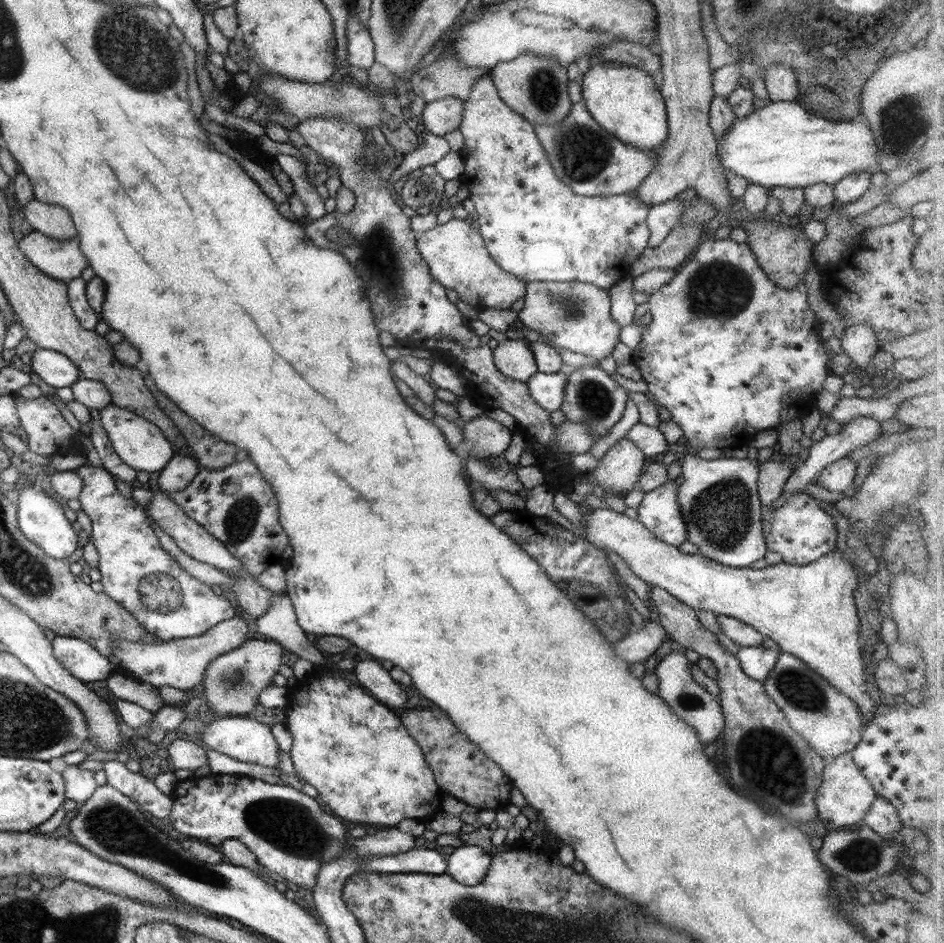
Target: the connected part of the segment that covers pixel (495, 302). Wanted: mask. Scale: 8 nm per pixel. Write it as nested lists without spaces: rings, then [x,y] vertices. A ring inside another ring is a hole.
[[[451,217],[444,221],[443,224],[437,224],[434,228],[427,230],[424,234],[417,237],[417,249],[422,255],[424,262],[428,264],[432,279],[442,285],[447,291],[453,290],[456,292],[462,302],[466,302],[466,304],[470,304],[474,308],[508,310],[516,300],[526,294],[527,284],[520,278],[512,276],[513,274],[502,270],[496,264],[496,261],[493,260],[485,247],[485,240],[482,235],[464,219]]]

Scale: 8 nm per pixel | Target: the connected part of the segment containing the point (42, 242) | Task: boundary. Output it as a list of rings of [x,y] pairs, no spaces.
[[[33,230],[20,239],[19,248],[22,249],[24,255],[36,268],[42,269],[46,276],[66,284],[81,277],[82,270],[89,265],[88,259],[80,250],[79,238],[77,236],[66,241],[52,240],[41,232]]]

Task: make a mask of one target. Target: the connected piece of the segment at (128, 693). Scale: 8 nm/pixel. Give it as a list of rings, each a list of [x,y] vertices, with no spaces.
[[[110,674],[106,679],[106,686],[116,698],[138,704],[152,713],[166,705],[158,687],[134,677],[128,678],[122,674]]]

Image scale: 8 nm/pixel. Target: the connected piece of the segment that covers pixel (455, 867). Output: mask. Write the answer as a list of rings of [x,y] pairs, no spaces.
[[[478,842],[474,845],[456,847],[447,861],[447,874],[463,885],[476,885],[483,882],[489,871],[493,857],[485,852]]]

